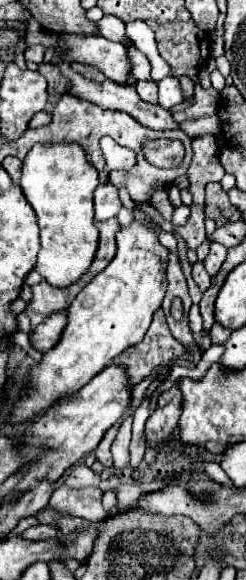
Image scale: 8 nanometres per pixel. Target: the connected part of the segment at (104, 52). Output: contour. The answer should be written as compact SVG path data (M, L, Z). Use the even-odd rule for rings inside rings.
M61 36L61 50L57 50L57 58L73 62L85 62L89 66L99 68L111 82L127 84L131 74L131 62L127 56L127 48L119 42L111 42L99 36Z

